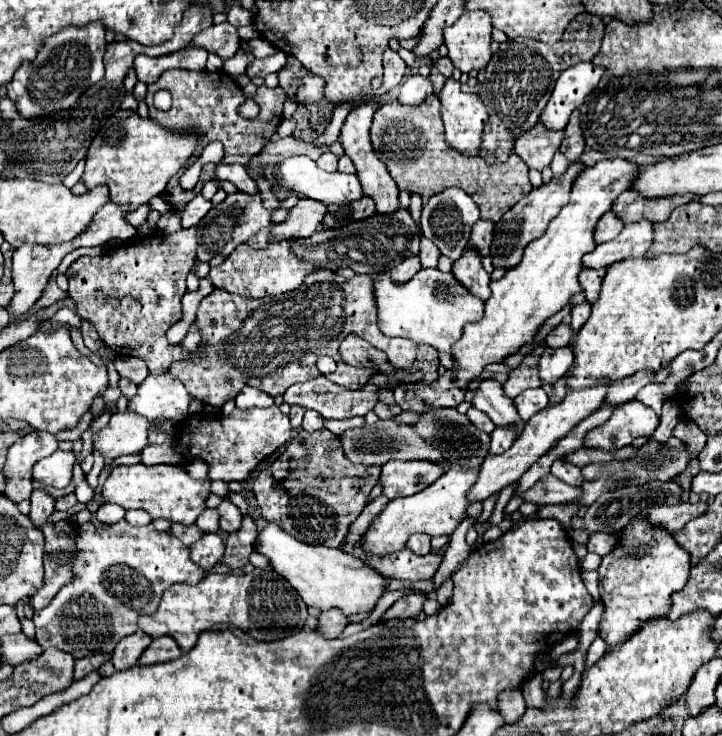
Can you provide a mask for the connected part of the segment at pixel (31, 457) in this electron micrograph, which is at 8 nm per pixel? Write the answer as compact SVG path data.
M29 432L23 440L15 442L7 454L5 462L5 476L7 476L7 490L5 496L13 502L29 500L33 486L31 486L31 466L41 458L47 458L57 450L57 438L49 432Z

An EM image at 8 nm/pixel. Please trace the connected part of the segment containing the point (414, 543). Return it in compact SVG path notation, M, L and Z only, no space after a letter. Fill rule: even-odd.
M417 532L407 540L407 546L415 552L415 554L429 554L431 552L431 536Z

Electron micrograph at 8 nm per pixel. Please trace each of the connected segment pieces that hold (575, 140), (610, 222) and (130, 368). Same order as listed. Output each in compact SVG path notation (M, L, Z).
M575 110L569 118L569 124L565 126L565 138L559 148L569 162L575 162L585 150L585 140L583 140L583 130L581 130L581 112Z
M609 210L607 214L603 214L603 218L599 220L599 226L595 228L597 244L607 242L607 240L613 240L623 230L623 226L625 226L623 220L613 210Z
M119 356L115 360L115 368L121 376L127 376L129 380L133 380L135 384L141 384L147 376L149 376L149 368L141 358L127 358L127 356Z

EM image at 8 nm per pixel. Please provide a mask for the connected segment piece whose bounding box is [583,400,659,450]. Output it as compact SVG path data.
M629 400L621 404L605 424L587 432L583 446L603 450L623 448L637 438L653 436L657 426L659 416L653 412L653 408L639 400Z

